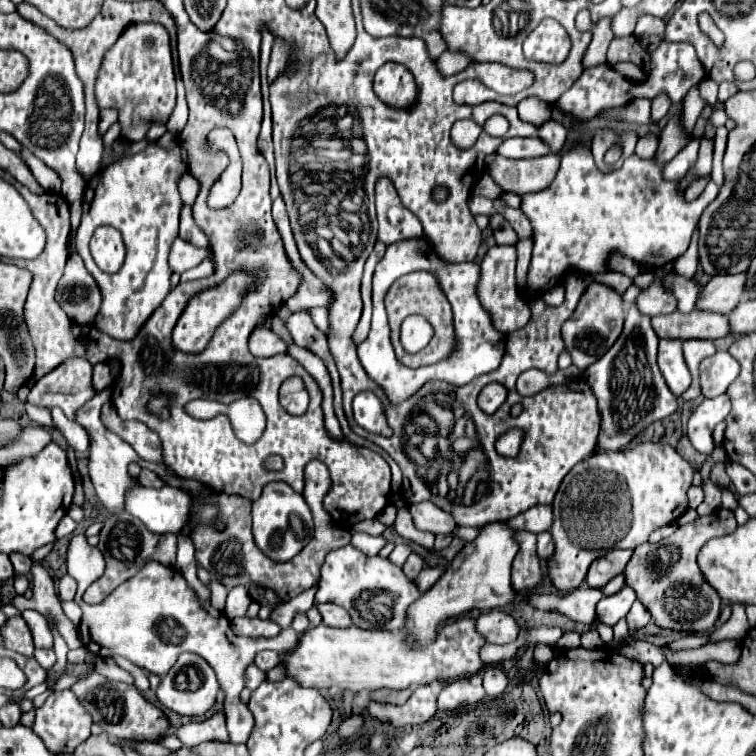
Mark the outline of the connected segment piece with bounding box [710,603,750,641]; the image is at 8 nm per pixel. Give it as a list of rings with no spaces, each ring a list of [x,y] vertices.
[[[730,603],[732,609],[732,617],[716,627],[716,631],[710,635],[710,641],[718,641],[718,639],[742,639],[748,633],[748,621],[746,621],[746,605],[742,603]]]

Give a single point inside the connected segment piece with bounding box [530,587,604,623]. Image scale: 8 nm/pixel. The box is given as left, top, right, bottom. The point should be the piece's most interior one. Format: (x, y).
(580, 604)

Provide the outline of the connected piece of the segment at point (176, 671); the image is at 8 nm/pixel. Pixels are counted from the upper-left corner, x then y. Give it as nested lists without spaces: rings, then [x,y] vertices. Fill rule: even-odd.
[[[184,653],[182,657],[178,657],[176,665],[160,679],[160,685],[156,689],[156,697],[164,707],[168,707],[174,713],[204,715],[208,709],[214,707],[218,689],[220,689],[220,685],[216,681],[214,669],[202,657],[192,655],[192,653]]]

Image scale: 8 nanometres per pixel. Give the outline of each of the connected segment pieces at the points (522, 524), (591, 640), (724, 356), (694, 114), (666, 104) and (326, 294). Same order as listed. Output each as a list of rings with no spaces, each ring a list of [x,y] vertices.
[[[538,505],[534,509],[528,509],[526,513],[520,513],[518,517],[512,517],[506,525],[514,531],[526,529],[526,531],[538,535],[544,531],[550,531],[552,521],[554,521],[552,519],[552,507],[550,505]]]
[[[592,629],[592,631],[582,633],[582,647],[586,647],[586,649],[602,649],[604,643],[602,643],[600,635]]]
[[[716,351],[700,363],[700,389],[704,397],[718,397],[738,377],[740,365],[728,351]]]
[[[692,87],[688,91],[688,95],[684,97],[684,121],[682,125],[686,125],[688,129],[694,129],[694,123],[698,119],[698,115],[704,109],[704,101],[698,95],[698,87]]]
[[[658,93],[658,95],[652,99],[652,121],[658,123],[658,121],[668,113],[670,105],[672,105],[670,97],[668,97],[666,93]]]
[[[292,263],[292,267],[300,275],[300,287],[298,291],[286,302],[293,312],[301,312],[312,307],[326,307],[330,303],[330,291],[326,291],[326,285],[322,285],[320,279],[316,279],[310,269],[306,269],[304,263]]]

